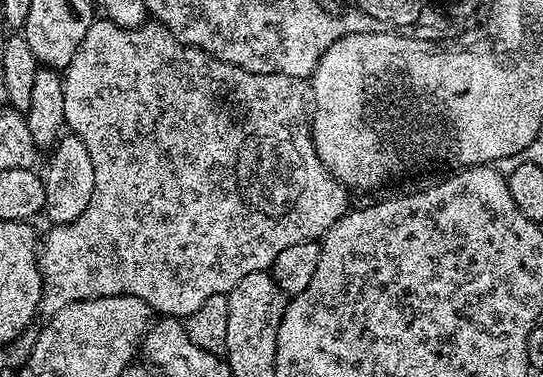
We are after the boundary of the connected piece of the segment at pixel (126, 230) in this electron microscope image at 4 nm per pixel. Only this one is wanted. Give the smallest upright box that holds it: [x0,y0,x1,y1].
[39,20,349,320]

